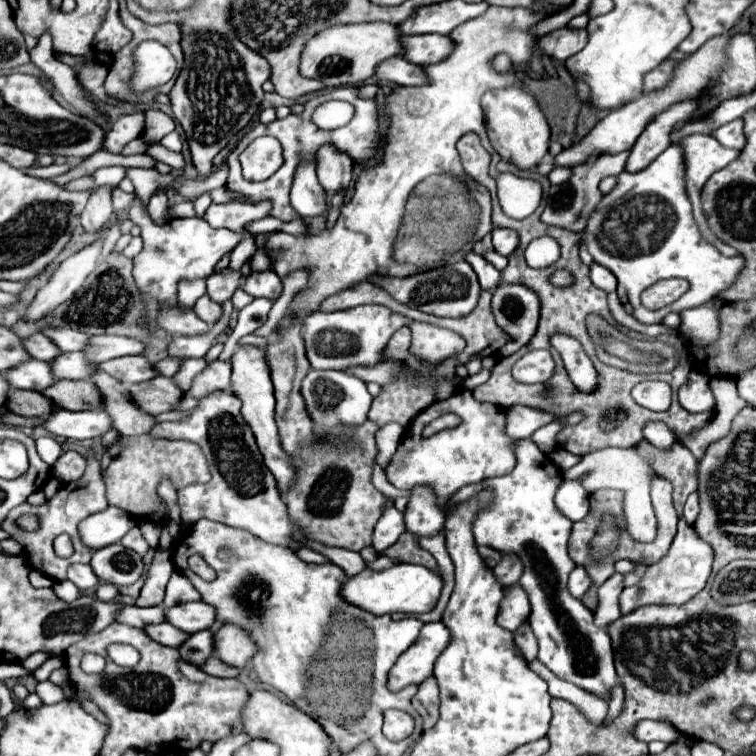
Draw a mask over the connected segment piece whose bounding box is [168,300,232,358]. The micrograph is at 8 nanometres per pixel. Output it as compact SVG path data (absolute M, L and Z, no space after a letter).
M226 300L222 302L222 316L218 322L210 326L210 330L202 336L176 336L170 346L168 354L170 356L180 356L180 358L201 358L212 348L212 344L218 342L220 334L228 328L228 318L232 312L232 302Z

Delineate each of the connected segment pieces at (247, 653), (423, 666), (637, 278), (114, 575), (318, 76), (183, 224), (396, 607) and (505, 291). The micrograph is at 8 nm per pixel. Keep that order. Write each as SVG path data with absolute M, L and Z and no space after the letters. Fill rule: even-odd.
M224 624L216 632L216 656L236 668L246 668L250 658L256 654L256 642L252 636L234 624Z
M441 621L424 624L418 640L398 658L398 662L390 670L390 690L398 692L408 684L420 684L428 676L432 676L434 662L450 644L450 640L450 630L442 626Z
M678 144L668 146L648 168L618 176L618 184L602 198L598 210L594 210L586 226L584 242L592 258L614 272L622 306L642 324L660 324L670 312L682 312L710 302L728 290L746 266L742 256L728 258L702 238L686 194L684 152ZM674 276L690 282L688 294L660 310L648 310L640 304L642 290Z
M110 544L94 552L90 566L100 580L116 586L134 584L142 576L142 558L122 544Z
M368 22L368 24L350 24L350 26L334 26L330 30L322 30L314 36L302 54L302 76L324 82L328 88L336 86L356 86L370 80L376 74L376 66L392 56L402 56L402 32L398 26L388 22Z
M138 198L134 200L132 208L130 208L130 220L134 224L138 224L142 228L142 240L144 240L144 250L134 258L134 280L136 286L142 290L144 302L158 302L158 304L170 304L174 306L176 302L176 286L178 280L182 278L208 278L216 266L216 262L224 256L230 254L242 240L242 234L232 232L228 228L212 228L206 220L202 218L182 218L182 220L168 220L168 224L154 224L146 212L146 208L142 206L142 202L138 202Z
M396 564L394 568L388 568L382 572L374 572L368 568L358 576L348 578L346 586L342 588L342 596L350 604L362 606L372 614L394 614L394 612L422 614L422 612L430 612L436 606L442 586L444 586L444 580L436 570L430 570L418 564Z
M504 284L494 290L492 310L496 324L508 336L508 342L500 348L502 356L518 352L536 334L540 300L530 288L522 284Z

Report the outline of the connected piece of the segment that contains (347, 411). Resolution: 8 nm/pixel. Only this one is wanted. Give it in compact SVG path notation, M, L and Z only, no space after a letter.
M310 370L308 376L304 378L302 382L302 396L306 400L306 408L310 412L310 416L314 418L314 422L318 426L324 424L324 430L336 426L338 422L344 422L344 424L362 424L366 418L368 418L368 410L370 410L370 404L372 404L372 396L366 388L366 382L362 382L360 378L344 372L344 370Z

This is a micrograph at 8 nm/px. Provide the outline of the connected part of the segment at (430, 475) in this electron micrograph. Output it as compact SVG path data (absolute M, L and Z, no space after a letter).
M462 390L460 394L454 394L442 402L436 401L428 408L424 408L414 418L414 422L410 422L414 426L414 430L418 430L418 434L422 434L426 424L430 424L434 418L438 418L446 412L454 412L462 418L460 428L442 430L426 440L422 436L406 434L402 438L396 454L384 468L390 484L394 484L396 488L406 488L406 490L410 490L414 486L428 486L434 490L434 494L438 498L450 498L452 494L456 494L460 488L464 488L468 484L496 478L496 476L502 476L502 474L508 474L510 470L514 470L516 440L504 432L504 426L506 426L504 408L494 406L494 404L482 404L482 402L474 400L470 390Z

